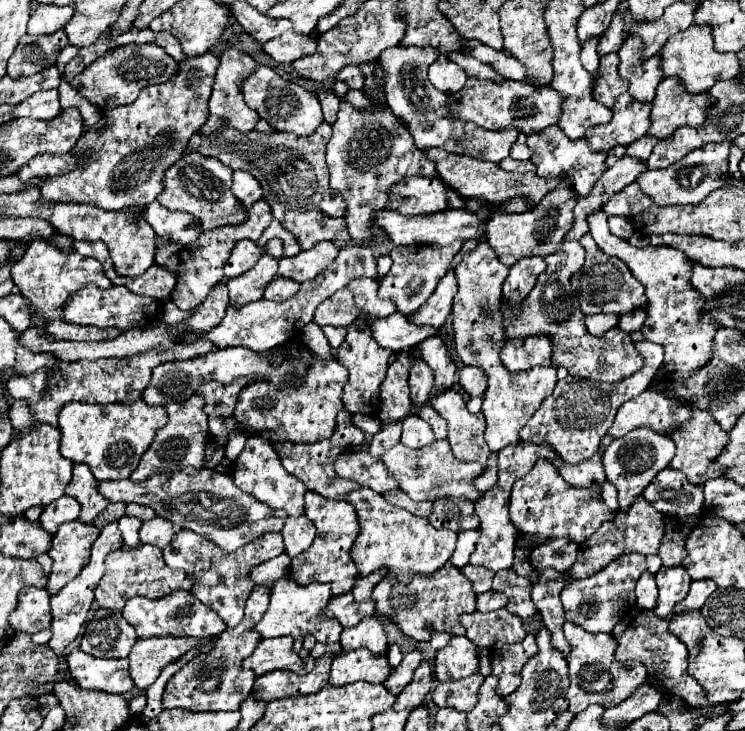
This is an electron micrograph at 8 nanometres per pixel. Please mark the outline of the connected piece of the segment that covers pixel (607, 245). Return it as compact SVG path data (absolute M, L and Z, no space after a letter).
M600 210L588 216L590 234L604 254L616 256L632 270L634 278L640 280L646 288L646 322L642 326L644 340L662 344L666 350L664 368L666 376L676 382L684 382L696 370L708 364L714 354L714 334L720 324L708 314L704 308L704 296L690 284L692 278L692 262L684 256L684 252L668 246L646 246L634 248L626 240L614 236L608 230L608 216Z

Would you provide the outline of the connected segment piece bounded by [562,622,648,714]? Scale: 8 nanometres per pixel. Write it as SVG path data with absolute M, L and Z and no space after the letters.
M564 622L562 626L566 640L572 644L572 652L568 656L570 668L570 688L566 692L568 710L578 714L592 704L600 704L602 708L612 708L624 702L634 694L638 686L648 682L648 672L640 662L618 662L614 658L616 638L612 634L590 634L572 622Z

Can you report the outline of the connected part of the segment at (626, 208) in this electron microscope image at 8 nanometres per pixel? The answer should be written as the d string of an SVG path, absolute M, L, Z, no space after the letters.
M638 182L630 184L626 190L618 192L612 196L612 200L604 202L602 210L608 216L624 216L624 218L632 218L644 210L648 210L652 206L652 200L640 190Z

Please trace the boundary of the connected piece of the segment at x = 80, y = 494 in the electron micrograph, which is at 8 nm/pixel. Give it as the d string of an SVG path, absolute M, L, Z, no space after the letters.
M74 464L74 476L66 486L66 494L76 498L82 506L80 522L92 522L110 502L98 492L98 482L86 464Z

